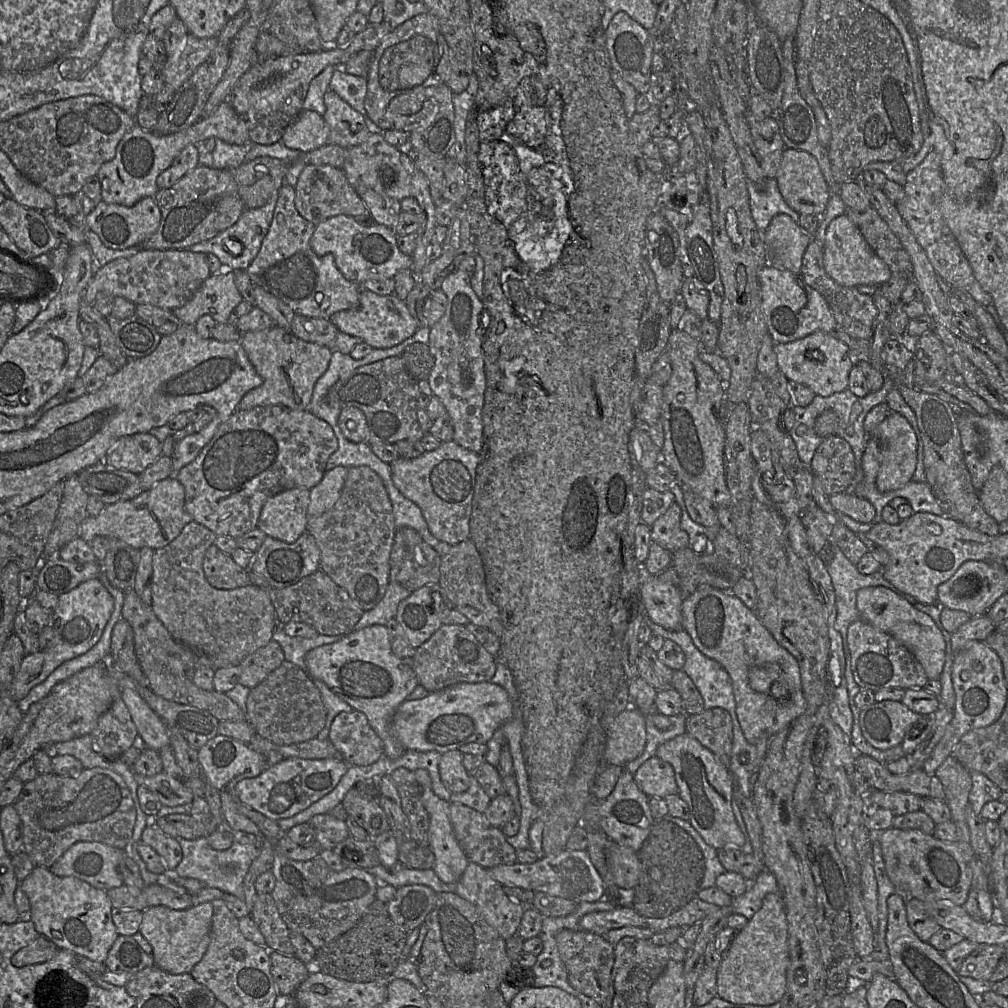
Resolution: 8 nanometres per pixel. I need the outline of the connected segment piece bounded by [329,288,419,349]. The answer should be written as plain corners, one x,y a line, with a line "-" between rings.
362,288
359,300
360,303
356,309
336,312
329,321
340,332
361,338
373,349
394,347
411,337
419,329
418,323
411,315
405,301
400,300
394,294
381,296

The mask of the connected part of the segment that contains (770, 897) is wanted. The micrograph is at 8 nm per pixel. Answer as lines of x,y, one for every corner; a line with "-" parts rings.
781,893
767,894
760,910
737,933
717,970
717,995
733,1004
769,1006
781,1001
786,991
789,965
788,924

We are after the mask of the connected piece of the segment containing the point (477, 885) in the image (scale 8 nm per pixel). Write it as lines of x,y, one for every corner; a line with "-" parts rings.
470,862
457,882
455,893
472,903
487,924
494,928
504,940
518,933
525,910
520,903
505,893
504,887
490,875
488,869

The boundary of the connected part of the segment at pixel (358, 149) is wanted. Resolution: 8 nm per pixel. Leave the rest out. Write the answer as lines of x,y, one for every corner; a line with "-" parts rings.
373,133
363,143
348,149
342,166
353,188
369,188
398,201
406,197
415,198
421,207
421,226
417,231
416,248
412,255
412,271
417,276
428,263
427,249
437,225
435,218
436,203
433,201
426,177
419,171
408,155
390,145
382,133

